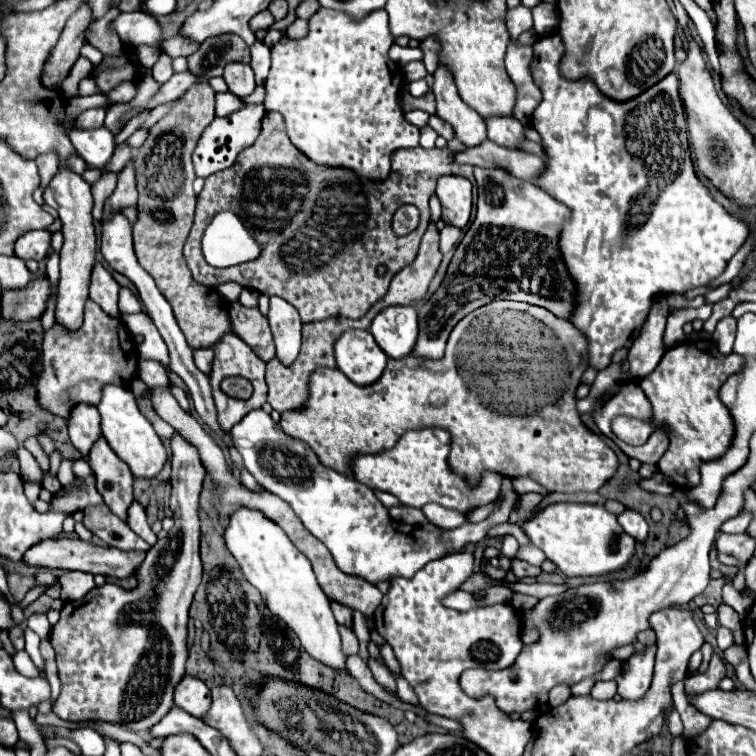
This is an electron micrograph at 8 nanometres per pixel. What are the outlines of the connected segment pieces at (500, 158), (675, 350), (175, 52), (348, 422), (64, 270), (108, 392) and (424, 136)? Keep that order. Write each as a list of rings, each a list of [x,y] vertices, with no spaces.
[[[483,142],[477,148],[467,148],[455,154],[455,164],[481,168],[503,168],[519,180],[535,180],[543,170],[543,158],[513,148],[503,148],[495,142]]]
[[[685,340],[683,344],[677,344],[665,352],[651,376],[639,380],[641,390],[653,406],[651,422],[635,420],[629,416],[617,416],[611,422],[613,434],[633,446],[647,441],[653,432],[652,422],[656,427],[663,427],[669,436],[669,456],[659,460],[659,470],[679,488],[691,488],[693,484],[699,484],[701,462],[721,458],[733,440],[733,418],[727,406],[723,406],[719,400],[719,388],[731,374],[743,368],[743,358],[737,354],[719,354],[711,340],[707,346],[709,348],[705,350],[701,340]]]
[[[173,36],[173,38],[169,38],[169,40],[163,40],[159,48],[161,48],[161,52],[165,52],[167,56],[177,58],[177,56],[189,56],[189,54],[195,52],[199,46],[189,46],[187,42],[179,40],[179,36]]]
[[[505,300],[491,302],[487,306],[481,306],[481,308],[473,310],[461,322],[457,322],[457,326],[453,328],[453,332],[449,336],[445,356],[441,360],[421,360],[419,362],[413,356],[407,356],[403,360],[391,360],[389,358],[383,376],[375,384],[369,384],[367,388],[359,388],[357,384],[351,384],[347,380],[347,376],[343,376],[343,372],[339,372],[337,368],[319,368],[319,370],[315,370],[309,378],[307,406],[291,410],[291,412],[283,412],[281,414],[281,428],[285,430],[285,434],[307,442],[317,452],[319,460],[325,466],[331,466],[337,472],[347,474],[347,476],[351,476],[349,462],[357,454],[379,454],[379,452],[389,450],[391,446],[395,446],[395,442],[407,430],[419,430],[419,428],[425,428],[425,426],[439,426],[439,428],[447,428],[453,436],[451,452],[449,452],[451,470],[461,474],[461,476],[467,476],[469,482],[477,480],[483,470],[491,470],[491,472],[497,472],[497,474],[507,476],[507,478],[517,478],[517,476],[533,478],[551,492],[597,492],[607,480],[611,480],[615,476],[615,472],[619,468],[619,460],[617,460],[615,452],[611,448],[607,448],[607,444],[597,434],[593,434],[585,428],[585,424],[581,422],[579,412],[575,408],[575,404],[577,404],[575,390],[579,386],[581,374],[587,370],[587,358],[585,358],[587,356],[587,340],[581,336],[581,332],[575,326],[571,326],[571,322],[569,324],[567,322],[569,320],[559,320],[555,314],[551,314],[551,312],[539,308],[539,306],[531,306],[531,304],[523,304],[523,302],[505,302]]]
[[[59,164],[59,172],[51,180],[51,184],[45,190],[45,202],[43,202],[43,188],[37,188],[33,198],[39,204],[49,204],[59,212],[59,218],[63,222],[63,248],[59,252],[59,284],[57,284],[57,300],[55,300],[55,322],[69,332],[75,332],[83,324],[83,308],[89,300],[89,282],[91,282],[91,270],[95,266],[95,230],[93,230],[93,196],[91,186],[75,172],[67,170],[63,164]]]
[[[107,384],[103,386],[103,396],[97,410],[101,414],[101,430],[103,430],[105,440],[115,450],[115,454],[121,460],[125,460],[131,472],[139,478],[153,478],[155,474],[159,474],[163,464],[167,462],[167,452],[161,438],[151,428],[151,422],[139,412],[133,392],[117,384]]]
[[[423,126],[420,129],[420,146],[425,149],[431,149],[435,147],[435,141],[438,134],[430,126]]]

